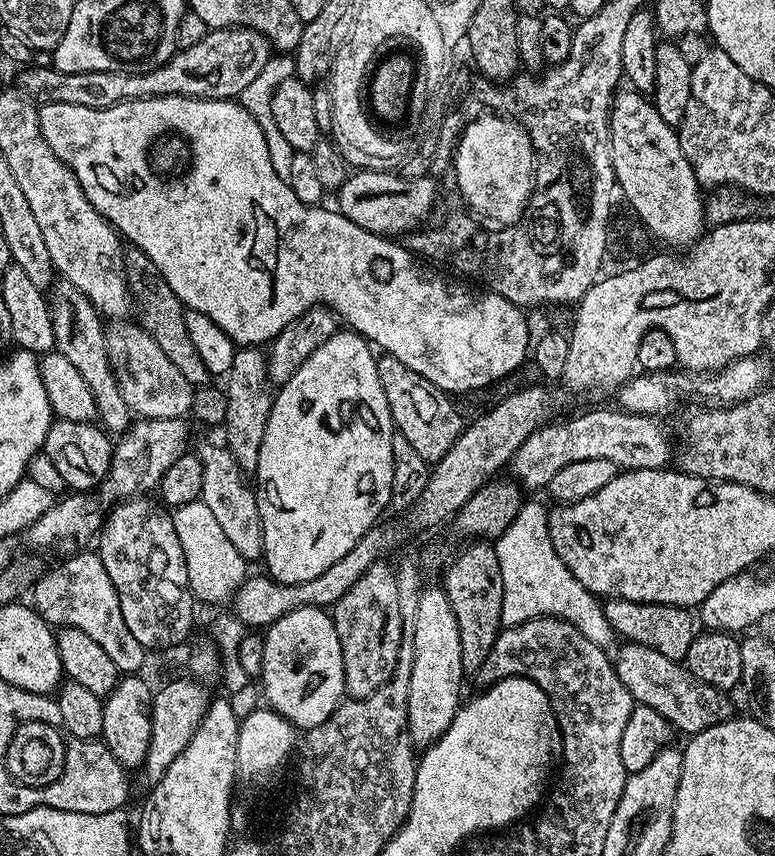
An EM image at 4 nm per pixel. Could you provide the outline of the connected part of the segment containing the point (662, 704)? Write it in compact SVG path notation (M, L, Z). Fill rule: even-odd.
M621 643L614 656L614 667L633 701L650 706L650 710L658 710L658 714L662 714L677 733L695 734L733 719L734 712L721 689L706 686L706 682L689 674L683 663L658 654L658 650L650 650L650 646Z

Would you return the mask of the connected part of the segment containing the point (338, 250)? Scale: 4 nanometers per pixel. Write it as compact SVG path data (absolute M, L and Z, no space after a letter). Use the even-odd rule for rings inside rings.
M163 96L162 98L146 98L145 100L128 100L124 104L118 106L110 106L106 110L90 110L90 106L69 106L66 102L58 102L57 104L45 104L40 108L40 129L46 138L46 142L50 146L50 150L54 150L54 154L58 154L58 158L69 170L78 178L78 182L82 186L82 190L86 194L86 198L90 198L90 206L94 206L94 210L98 210L98 214L102 214L108 221L112 223L113 228L120 233L121 237L131 247L140 248L146 254L146 258L150 258L150 262L154 262L154 266L158 266L158 270L162 274L162 278L166 278L166 282L170 286L170 290L174 290L174 294L178 294L178 298L184 303L185 308L193 308L199 310L201 314L206 314L206 318L212 319L213 322L218 322L218 326L222 326L222 330L226 330L229 336L237 346L264 346L276 339L278 333L286 330L286 326L290 326L290 322L294 322L294 318L301 316L306 310L317 306L327 306L336 313L341 321L344 320L351 331L357 332L359 336L371 342L381 353L398 358L398 362L402 362L402 366L410 366L410 370L414 370L414 374L422 374L422 378L426 378L430 382L434 382L434 386L438 386L443 392L449 394L463 394L472 391L473 388L484 388L487 384L493 384L494 381L500 380L503 376L509 376L515 368L520 367L525 363L530 356L530 340L528 344L528 320L525 309L519 308L514 302L510 302L506 298L502 298L498 294L487 290L479 290L475 292L472 288L467 288L464 284L455 284L452 280L447 280L440 272L435 272L435 267L429 266L427 263L421 262L412 252L405 247L403 243L397 242L395 239L389 238L387 235L367 232L360 226L356 226L350 218L346 217L339 210L331 210L324 208L325 206L309 206L301 202L298 194L294 194L294 190L288 185L287 179L279 176L274 170L274 162L270 162L270 150L266 146L266 138L262 134L262 126L258 126L258 122L251 116L245 108L235 99L230 100L195 100L189 96Z

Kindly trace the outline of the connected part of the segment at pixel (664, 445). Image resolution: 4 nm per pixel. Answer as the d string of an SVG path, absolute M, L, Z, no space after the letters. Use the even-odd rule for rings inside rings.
M592 408L581 416L572 416L569 420L562 421L561 424L555 424L555 422L545 424L543 428L530 434L530 438L526 438L522 446L518 446L510 465L510 472L513 472L511 475L525 489L542 488L544 490L549 487L551 479L563 467L570 466L574 462L586 462L587 459L609 459L610 462L616 464L617 469L631 470L633 468L662 468L673 459L674 444L672 448L663 426L659 424L661 422L659 419L613 408Z

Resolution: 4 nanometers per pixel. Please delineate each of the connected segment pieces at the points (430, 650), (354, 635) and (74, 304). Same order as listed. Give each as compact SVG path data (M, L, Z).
M425 587L418 598L418 614L414 618L412 639L414 662L410 670L408 695L408 733L413 745L423 750L450 726L462 703L460 687L466 673L462 666L462 642L458 642L458 618L450 606L443 587Z
M381 562L370 566L330 609L343 656L345 695L361 700L377 692L391 678L401 648L402 614L393 565Z
M57 279L47 293L47 297L50 318L54 322L55 351L60 352L62 358L68 359L80 371L86 386L90 386L90 394L94 394L99 427L109 434L125 432L129 424L133 423L134 413L126 406L126 398L122 398L120 383L116 381L116 373L112 371L108 343L104 338L105 321L96 307L69 280Z

